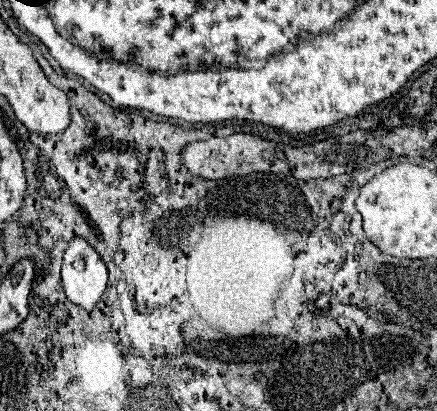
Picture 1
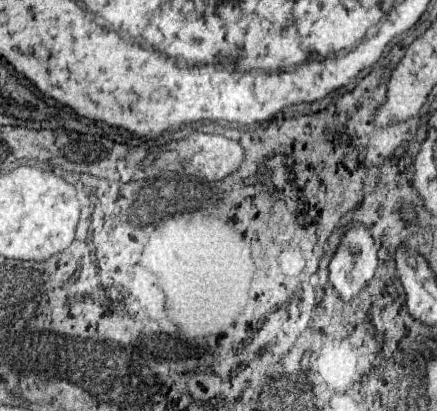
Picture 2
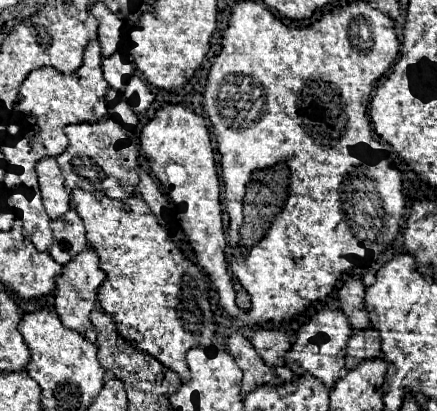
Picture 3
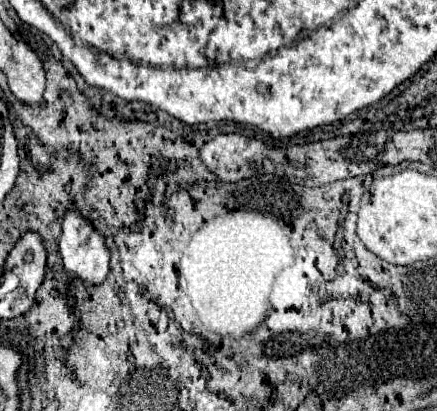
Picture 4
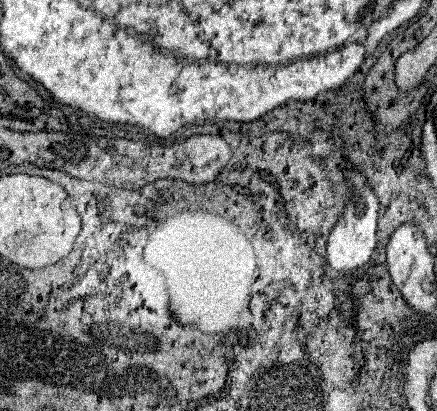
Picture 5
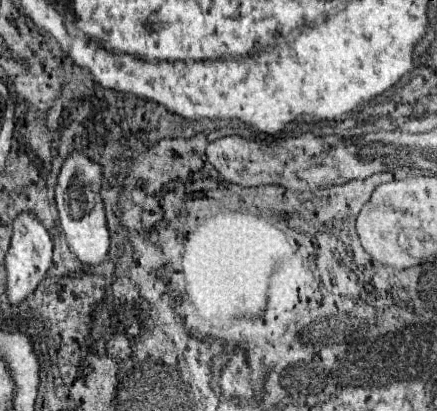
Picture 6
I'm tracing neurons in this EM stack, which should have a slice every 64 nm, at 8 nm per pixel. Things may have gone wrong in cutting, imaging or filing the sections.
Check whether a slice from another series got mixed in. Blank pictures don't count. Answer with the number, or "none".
3

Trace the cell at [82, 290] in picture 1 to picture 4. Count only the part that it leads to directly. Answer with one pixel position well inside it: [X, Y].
[83, 251]

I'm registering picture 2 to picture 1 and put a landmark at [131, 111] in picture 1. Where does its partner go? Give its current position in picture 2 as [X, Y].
[305, 111]

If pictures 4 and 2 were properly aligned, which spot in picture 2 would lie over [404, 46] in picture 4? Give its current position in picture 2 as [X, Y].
[32, 46]

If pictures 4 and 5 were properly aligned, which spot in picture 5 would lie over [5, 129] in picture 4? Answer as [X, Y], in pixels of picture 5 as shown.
[431, 129]

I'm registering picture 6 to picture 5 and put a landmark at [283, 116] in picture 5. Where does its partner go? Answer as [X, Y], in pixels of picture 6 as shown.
[153, 116]

